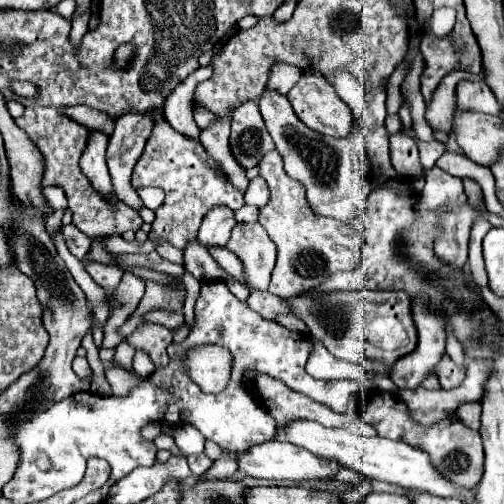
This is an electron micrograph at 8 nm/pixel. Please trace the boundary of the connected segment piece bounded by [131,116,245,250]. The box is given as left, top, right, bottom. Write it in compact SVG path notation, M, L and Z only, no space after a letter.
M163 116L155 118L151 138L147 140L143 156L135 164L131 182L133 188L159 186L165 190L165 202L157 208L151 238L165 240L179 250L183 250L183 244L187 244L187 240L197 236L199 224L211 208L227 206L231 210L237 210L245 204L243 192L229 182L221 166L203 150L203 144L173 130Z

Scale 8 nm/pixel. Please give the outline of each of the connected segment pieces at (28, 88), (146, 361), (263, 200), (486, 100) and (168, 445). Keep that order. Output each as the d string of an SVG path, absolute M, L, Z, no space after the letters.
M11 82L11 90L19 96L25 96L25 98L31 98L31 94L37 92L37 88L31 86L29 82Z
M143 350L139 352L135 352L135 356L133 356L133 370L137 372L137 374L141 374L141 376L149 376L153 370L155 370L155 364L151 362L151 358L149 358L149 354L145 354Z
M253 178L245 192L245 202L253 204L257 208L267 204L267 184L263 184L263 180L259 180L259 178Z
M463 82L463 84L459 84L457 108L461 112L501 114L501 106L485 82Z
M159 436L159 438L155 440L155 446L157 446L159 450L169 450L173 456L181 456L181 450L179 450L179 446L175 444L175 440L173 440L171 436Z

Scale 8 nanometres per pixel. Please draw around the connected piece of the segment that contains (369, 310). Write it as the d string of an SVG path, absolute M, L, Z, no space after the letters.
M305 290L291 298L285 298L287 306L297 318L301 318L311 336L321 340L323 346L337 358L347 362L359 362L361 356L393 364L417 346L417 328L411 318L411 302L405 292L385 290L353 290L353 292L323 292L313 294Z

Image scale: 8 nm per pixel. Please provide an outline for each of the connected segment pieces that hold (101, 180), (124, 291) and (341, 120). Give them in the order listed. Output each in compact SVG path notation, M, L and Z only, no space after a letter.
M91 132L89 134L89 142L87 148L81 154L79 166L83 170L83 174L89 178L89 182L93 184L93 188L103 194L103 196L113 196L113 200L117 198L117 194L113 192L113 184L111 184L111 176L107 170L107 162L105 162L105 150L107 150L107 142L109 136L103 132Z
M125 272L113 294L115 294L115 300L113 300L111 316L103 324L105 338L103 338L101 348L115 348L123 340L123 336L119 334L119 328L137 310L141 298L145 294L145 286L141 280L135 280L135 276L131 276L131 272Z
M303 74L299 78L299 82L289 90L287 94L295 114L299 116L299 120L309 126L311 130L317 130L325 136L335 136L335 138L345 138L351 130L351 122L353 122L353 114L351 108L337 96L337 92L333 90L333 86L329 86L321 76L311 76L311 74Z

